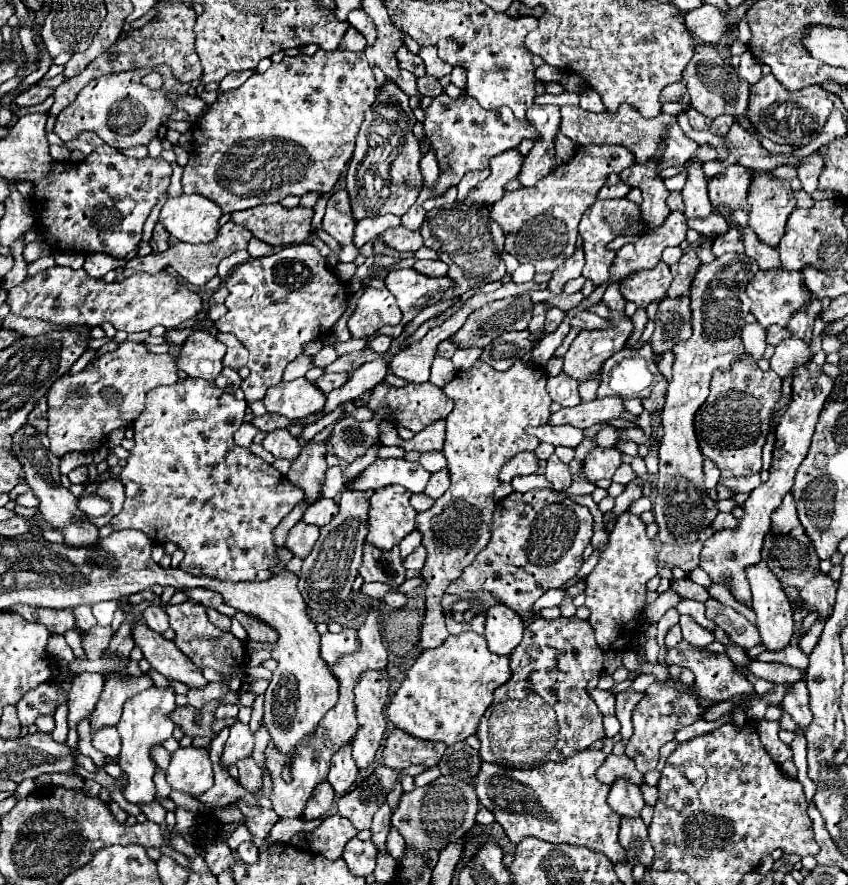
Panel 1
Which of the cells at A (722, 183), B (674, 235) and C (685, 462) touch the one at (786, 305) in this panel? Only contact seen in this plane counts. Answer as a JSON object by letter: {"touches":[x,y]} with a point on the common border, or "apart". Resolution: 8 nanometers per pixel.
{"A":"apart","B":"apart","C":{"touches":[746,293]}}

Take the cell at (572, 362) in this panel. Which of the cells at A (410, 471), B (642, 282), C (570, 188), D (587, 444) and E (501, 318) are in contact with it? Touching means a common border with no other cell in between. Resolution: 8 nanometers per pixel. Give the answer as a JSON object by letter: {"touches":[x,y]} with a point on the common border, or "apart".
{"A":"apart","B":{"touches":[621,293]},"C":"apart","D":"apart","E":"apart"}

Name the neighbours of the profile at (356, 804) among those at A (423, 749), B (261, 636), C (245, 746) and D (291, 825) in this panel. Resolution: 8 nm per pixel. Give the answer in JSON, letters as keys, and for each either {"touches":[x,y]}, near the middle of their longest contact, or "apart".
{"A":{"touches":[406,767]},"B":"apart","C":"apart","D":"apart"}

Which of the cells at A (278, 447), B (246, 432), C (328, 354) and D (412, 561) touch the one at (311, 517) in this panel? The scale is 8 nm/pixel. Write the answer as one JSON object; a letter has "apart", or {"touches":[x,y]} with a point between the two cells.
{"A":"apart","B":"apart","C":"apart","D":"apart"}

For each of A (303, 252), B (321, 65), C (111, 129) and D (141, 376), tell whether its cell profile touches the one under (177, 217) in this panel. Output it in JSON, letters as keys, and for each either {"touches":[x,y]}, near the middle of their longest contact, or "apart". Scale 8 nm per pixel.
{"A":"apart","B":{"touches":[207,198]},"C":"apart","D":"apart"}

